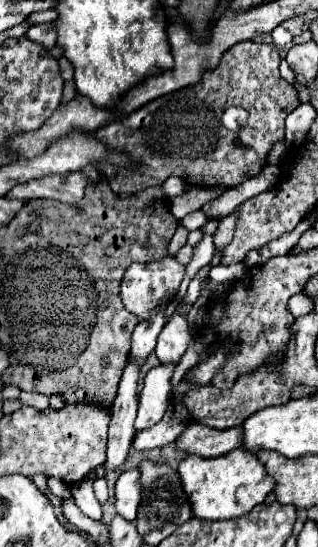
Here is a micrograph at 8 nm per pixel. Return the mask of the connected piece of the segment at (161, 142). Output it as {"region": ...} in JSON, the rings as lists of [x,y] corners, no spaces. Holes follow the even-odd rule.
{"region":[[[256,42],[234,44],[222,54],[218,68],[206,70],[198,84],[160,96],[152,100],[148,106],[136,110],[124,122],[112,122],[100,128],[100,142],[108,150],[130,156],[130,164],[114,166],[104,158],[100,162],[94,162],[94,168],[108,180],[110,188],[118,194],[136,194],[140,190],[160,186],[170,176],[178,176],[186,184],[196,188],[240,186],[242,182],[258,176],[264,170],[272,146],[284,142],[286,116],[300,106],[298,90],[280,76],[278,66],[280,66],[280,54],[274,44],[256,44]],[[228,106],[242,106],[244,110],[248,110],[248,124],[238,132],[232,132],[222,124],[222,114]]]}

